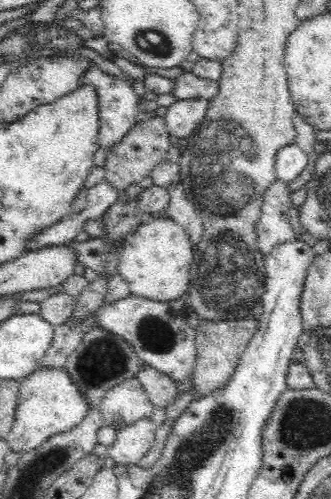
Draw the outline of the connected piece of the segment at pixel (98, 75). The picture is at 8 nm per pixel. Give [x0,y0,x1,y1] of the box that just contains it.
[79,63,140,150]

